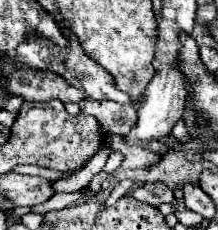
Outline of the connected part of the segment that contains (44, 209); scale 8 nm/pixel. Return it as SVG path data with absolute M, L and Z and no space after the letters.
M86 189L80 190L75 193L56 193L47 202L31 207L31 212L44 214L52 210L60 210L72 203L79 201L85 194Z

